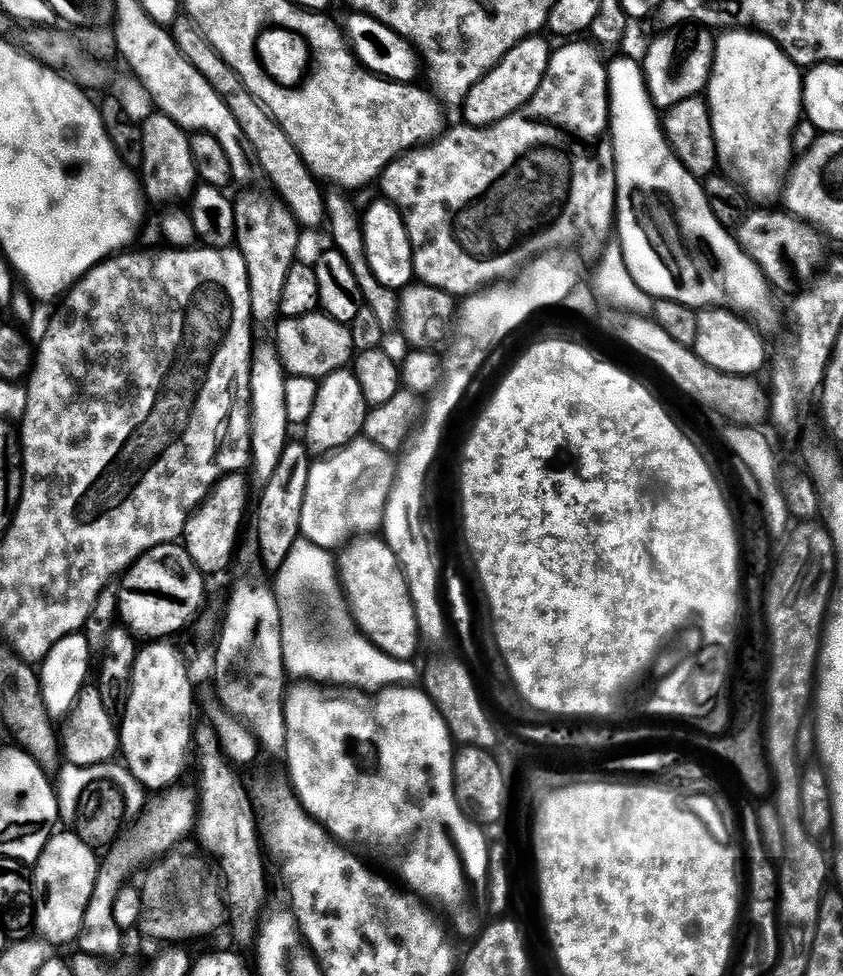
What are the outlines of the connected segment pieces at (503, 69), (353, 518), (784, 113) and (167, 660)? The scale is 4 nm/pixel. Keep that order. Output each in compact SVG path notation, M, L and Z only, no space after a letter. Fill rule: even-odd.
M544 34L527 36L505 54L496 67L491 68L470 90L464 99L462 111L472 126L491 126L516 112L542 86L548 64L552 60L553 45L548 45L549 37Z
M357 438L345 448L335 449L319 458L321 460L317 459L309 470L305 502L302 503L300 536L320 548L334 550L338 544L343 545L353 534L364 534L367 533L364 532L367 528L381 527L386 516L391 488L395 484L397 461L393 453L382 450L382 446L366 438Z
M736 30L740 32L724 32L715 37L716 56L712 59L712 77L708 80L706 99L708 108L712 111L712 128L720 128L720 124L732 124L728 132L793 132L797 131L796 123L802 120L802 101L804 99L804 85L801 69L789 58L788 53L772 39L771 36L761 34L756 30Z
M148 642L139 649L136 664L133 666L131 687L127 703L123 705L124 720L119 725L120 752L122 760L128 763L127 771L136 777L145 789L167 790L177 783L188 764L188 751L194 748L194 727L192 715L196 712L196 692L192 689L192 676L184 656L172 642Z

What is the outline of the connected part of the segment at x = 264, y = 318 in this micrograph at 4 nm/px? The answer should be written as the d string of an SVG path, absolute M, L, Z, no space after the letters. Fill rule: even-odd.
M256 200L253 204L248 204L245 208L241 207L238 212L239 219L242 221L237 223L236 231L234 233L235 243L238 245L239 250L243 253L248 263L248 285L250 286L250 310L252 311L253 325L260 326L260 324L269 324L269 326L277 323L280 316L280 303L282 302L282 290L286 290L286 274L290 274L290 266L297 263L296 251L298 250L300 233L302 231L301 225L297 224L296 217L284 207L283 203L275 202L276 204L270 204L266 200Z

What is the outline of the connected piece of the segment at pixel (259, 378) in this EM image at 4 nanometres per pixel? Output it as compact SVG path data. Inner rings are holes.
M268 346L257 353L252 362L252 454L250 457L250 472L256 475L257 485L263 486L277 469L284 448L290 441L290 425L286 414L286 373L275 347Z

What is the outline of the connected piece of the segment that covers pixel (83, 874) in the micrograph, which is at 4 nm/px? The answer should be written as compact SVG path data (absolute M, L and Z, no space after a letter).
M57 831L46 842L46 850L38 857L31 873L34 885L34 920L36 916L36 928L52 944L68 944L77 939L84 930L86 910L90 906L90 898L94 894L94 888L100 877L102 865L98 857L97 849L92 848L82 838L78 838L75 831Z

